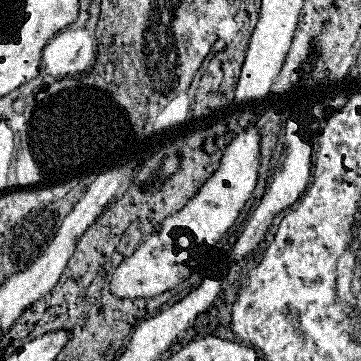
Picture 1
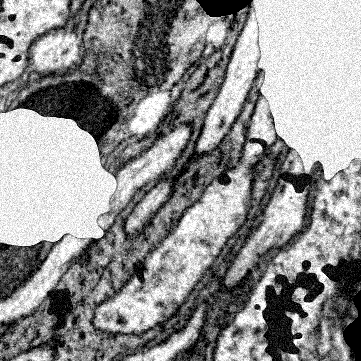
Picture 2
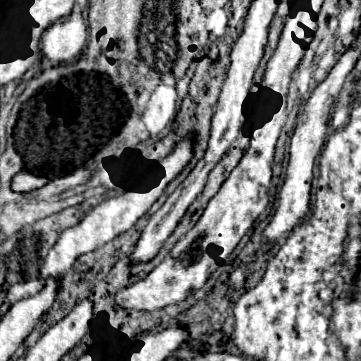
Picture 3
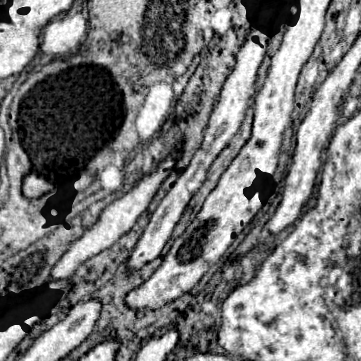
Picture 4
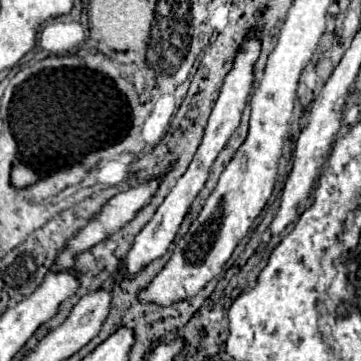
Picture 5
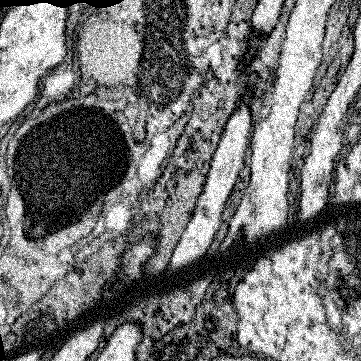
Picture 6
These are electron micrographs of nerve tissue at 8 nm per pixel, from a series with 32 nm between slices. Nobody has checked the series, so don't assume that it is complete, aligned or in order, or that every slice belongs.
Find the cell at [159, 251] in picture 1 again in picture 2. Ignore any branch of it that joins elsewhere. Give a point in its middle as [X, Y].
[152, 297]

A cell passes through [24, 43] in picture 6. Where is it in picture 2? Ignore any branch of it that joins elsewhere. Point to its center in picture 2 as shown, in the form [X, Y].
[39, 1]

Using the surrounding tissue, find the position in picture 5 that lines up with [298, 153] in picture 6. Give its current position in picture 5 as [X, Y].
[296, 125]

